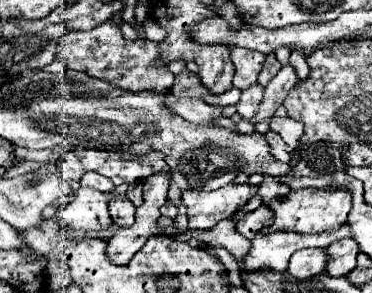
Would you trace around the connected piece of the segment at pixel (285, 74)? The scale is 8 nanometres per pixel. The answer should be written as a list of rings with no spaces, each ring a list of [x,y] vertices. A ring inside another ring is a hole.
[[[285,65],[281,67],[281,71],[269,81],[269,85],[265,87],[265,93],[263,93],[263,99],[261,99],[261,105],[255,113],[255,117],[251,119],[253,125],[261,123],[263,119],[269,119],[275,115],[275,109],[283,103],[283,99],[287,97],[287,93],[293,89],[297,79],[297,73],[293,71],[291,65]]]

